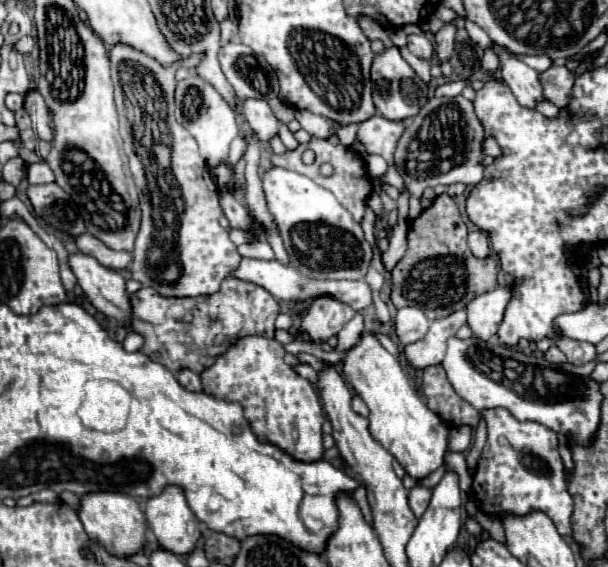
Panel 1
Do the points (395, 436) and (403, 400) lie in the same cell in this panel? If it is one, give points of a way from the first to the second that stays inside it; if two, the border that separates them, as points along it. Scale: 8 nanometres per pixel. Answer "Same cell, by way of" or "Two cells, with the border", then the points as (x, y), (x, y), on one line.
Same cell, by way of (402, 418)

